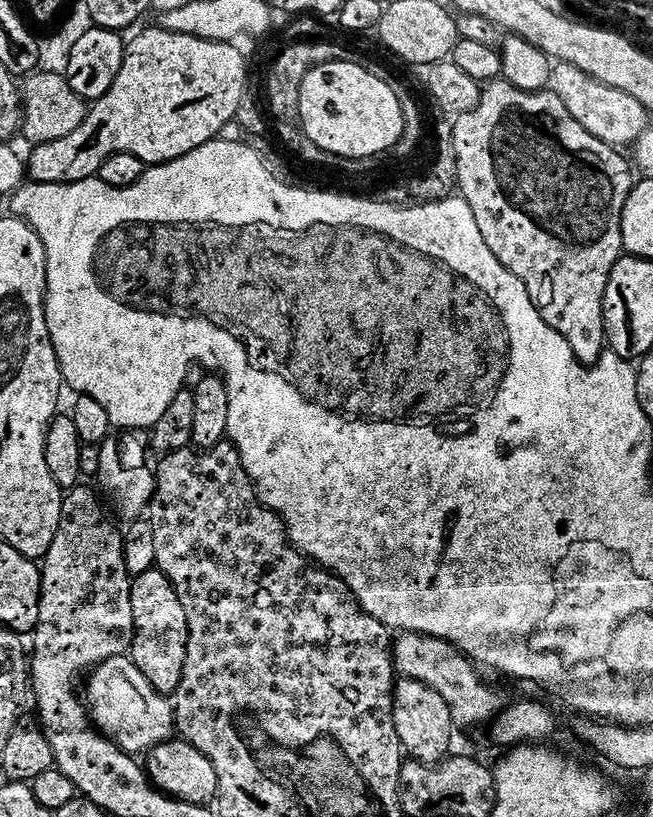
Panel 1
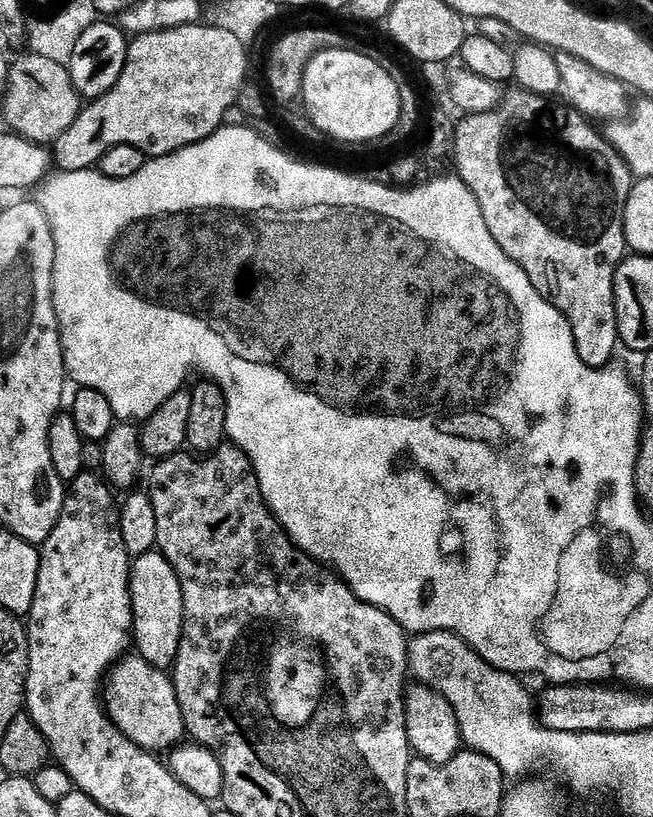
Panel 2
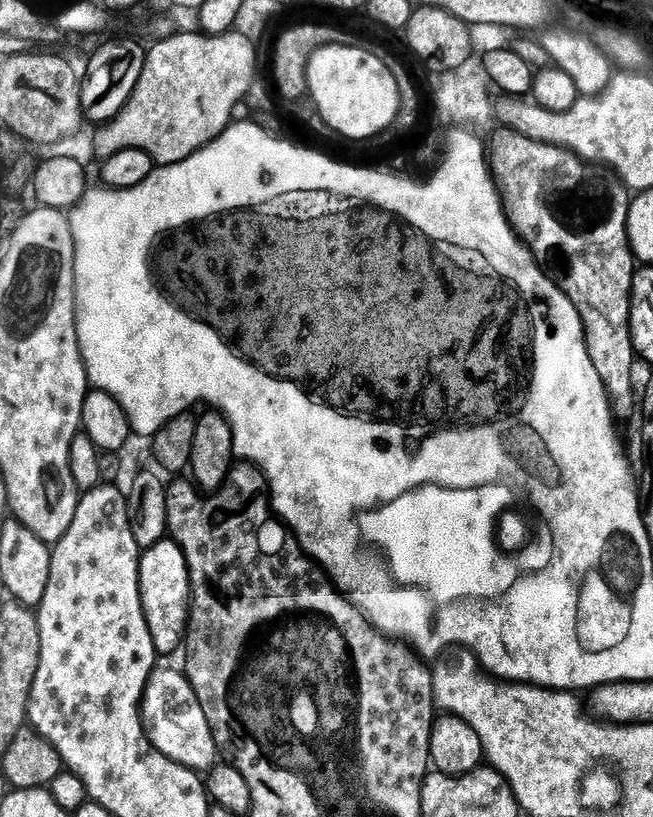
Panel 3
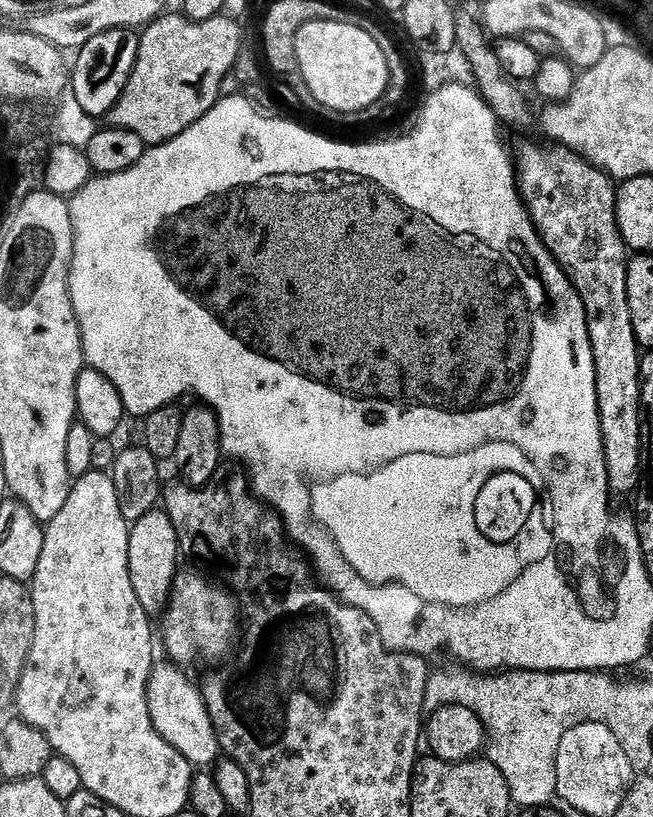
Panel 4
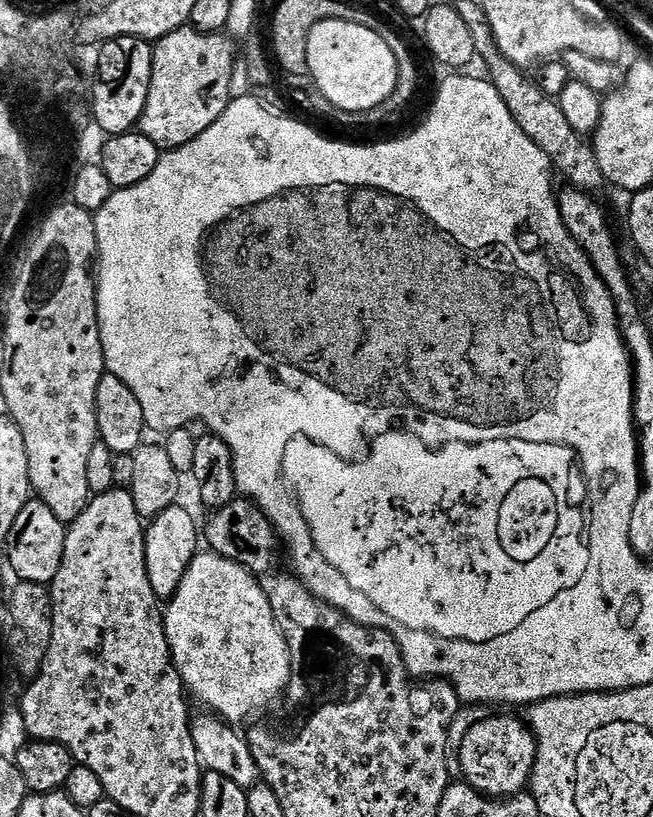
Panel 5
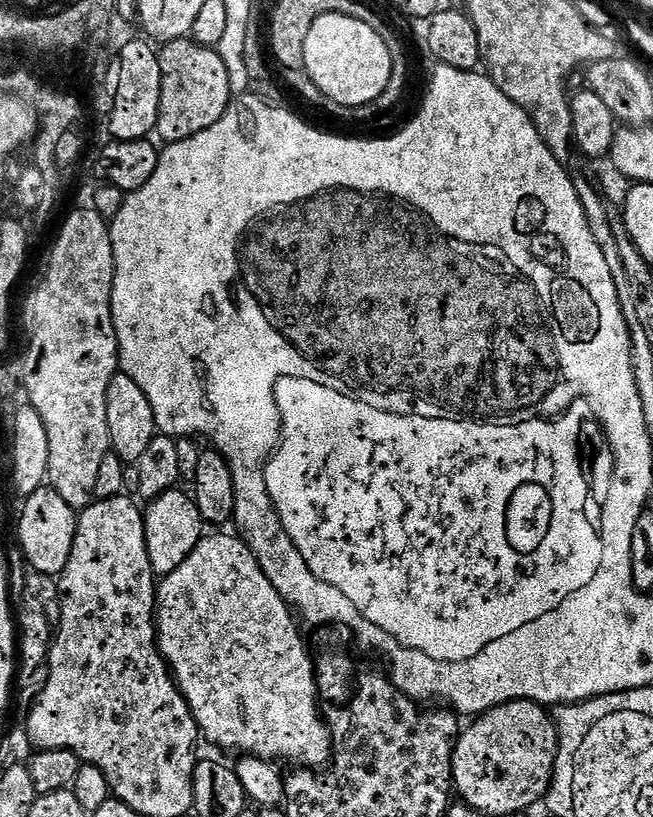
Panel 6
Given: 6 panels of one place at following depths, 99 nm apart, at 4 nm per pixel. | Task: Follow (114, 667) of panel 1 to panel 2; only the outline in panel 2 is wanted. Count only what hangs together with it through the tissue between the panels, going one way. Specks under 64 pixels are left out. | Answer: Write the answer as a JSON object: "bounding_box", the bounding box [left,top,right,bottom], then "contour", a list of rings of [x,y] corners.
{"bounding_box":[114,666,186,754],"contour":[[[151,666],[141,667],[141,672],[129,684],[120,688],[120,701],[114,708],[116,727],[121,728],[139,748],[153,754],[164,754],[183,736],[186,736],[184,710],[176,693],[173,677],[167,671]]]}

